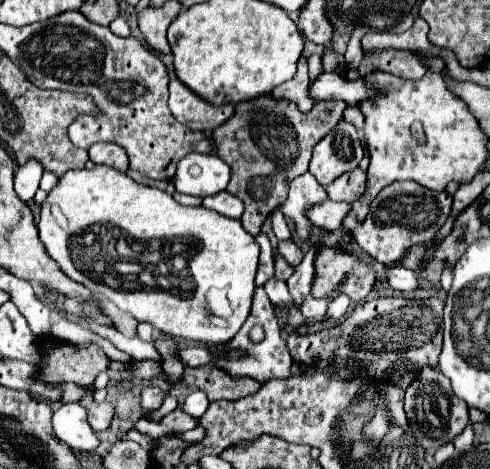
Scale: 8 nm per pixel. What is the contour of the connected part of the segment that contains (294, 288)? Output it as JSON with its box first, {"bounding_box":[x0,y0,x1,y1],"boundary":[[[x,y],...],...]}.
{"bounding_box":[287,239,321,311],"boundary":[[[319,239],[317,241],[313,241],[311,245],[309,245],[309,251],[307,251],[307,255],[303,257],[303,261],[301,261],[301,265],[299,267],[295,267],[295,273],[289,277],[289,281],[287,281],[287,287],[289,287],[289,293],[291,293],[291,297],[293,297],[293,305],[295,305],[295,309],[299,311],[301,309],[301,305],[303,305],[303,301],[305,301],[305,297],[309,297],[309,293],[311,293],[311,279],[313,279],[313,255],[315,255],[315,249],[319,247],[321,243],[319,243]]]}

